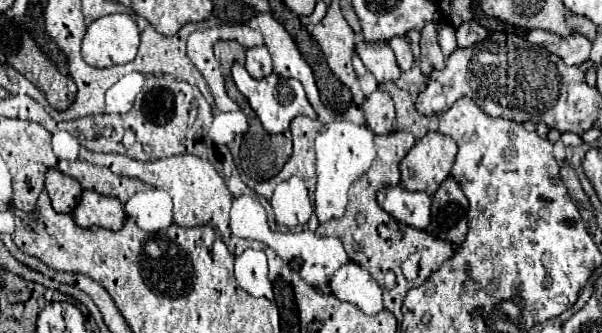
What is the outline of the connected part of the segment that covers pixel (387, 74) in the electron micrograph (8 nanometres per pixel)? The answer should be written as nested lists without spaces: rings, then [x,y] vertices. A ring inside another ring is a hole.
[[[360,41],[356,45],[356,53],[360,55],[362,63],[366,65],[366,69],[376,77],[378,83],[388,83],[388,81],[398,81],[402,69],[396,63],[396,57],[390,49],[388,43],[366,43]]]

